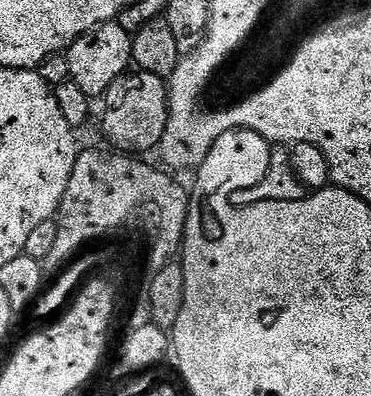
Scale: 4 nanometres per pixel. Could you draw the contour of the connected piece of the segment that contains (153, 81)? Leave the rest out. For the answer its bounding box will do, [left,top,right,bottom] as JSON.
[102,70,168,155]

